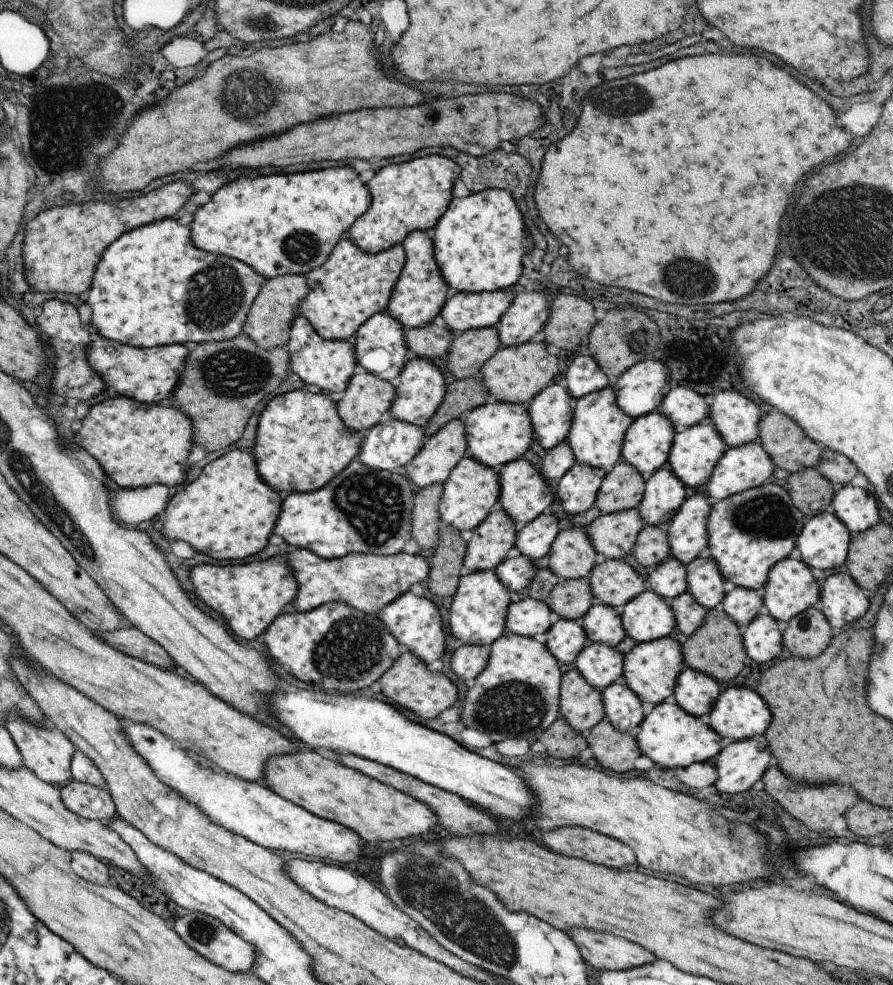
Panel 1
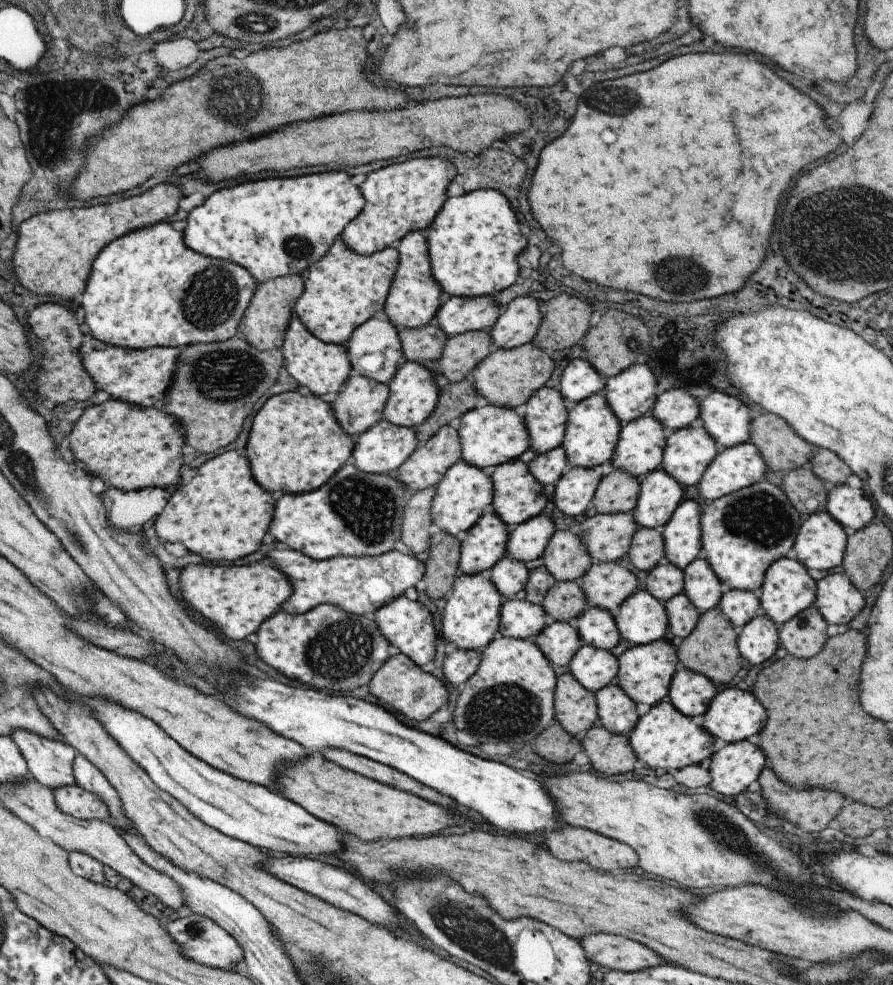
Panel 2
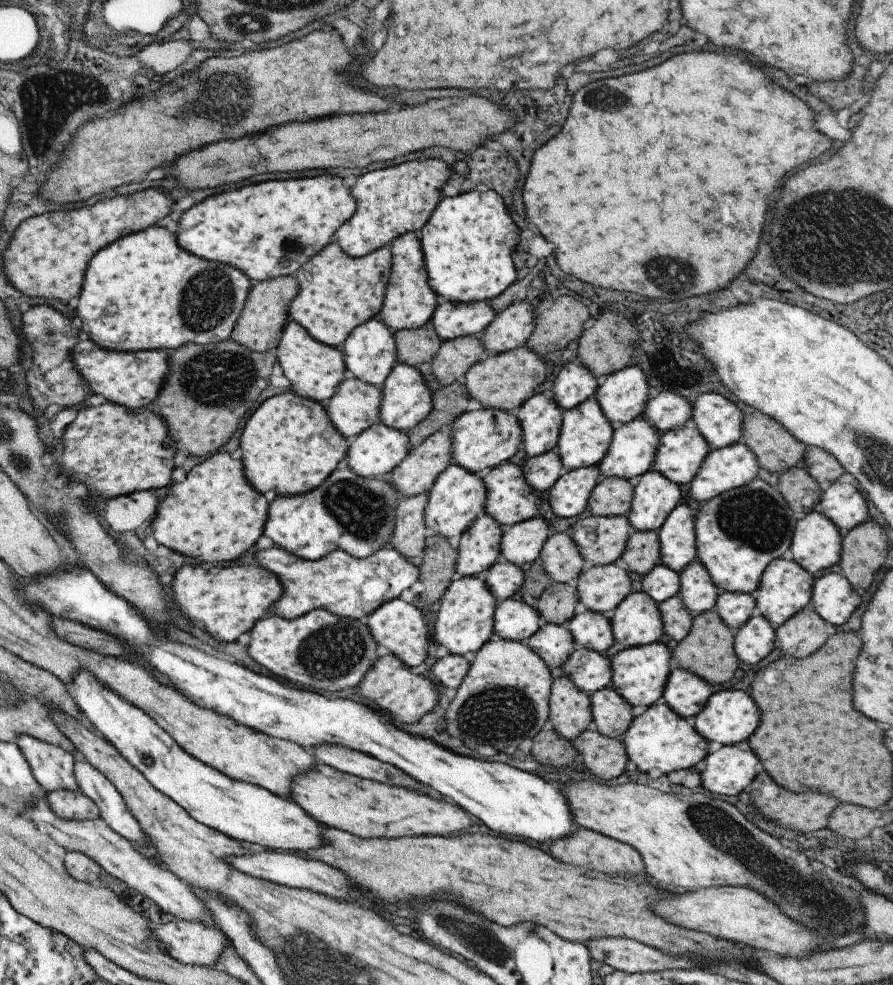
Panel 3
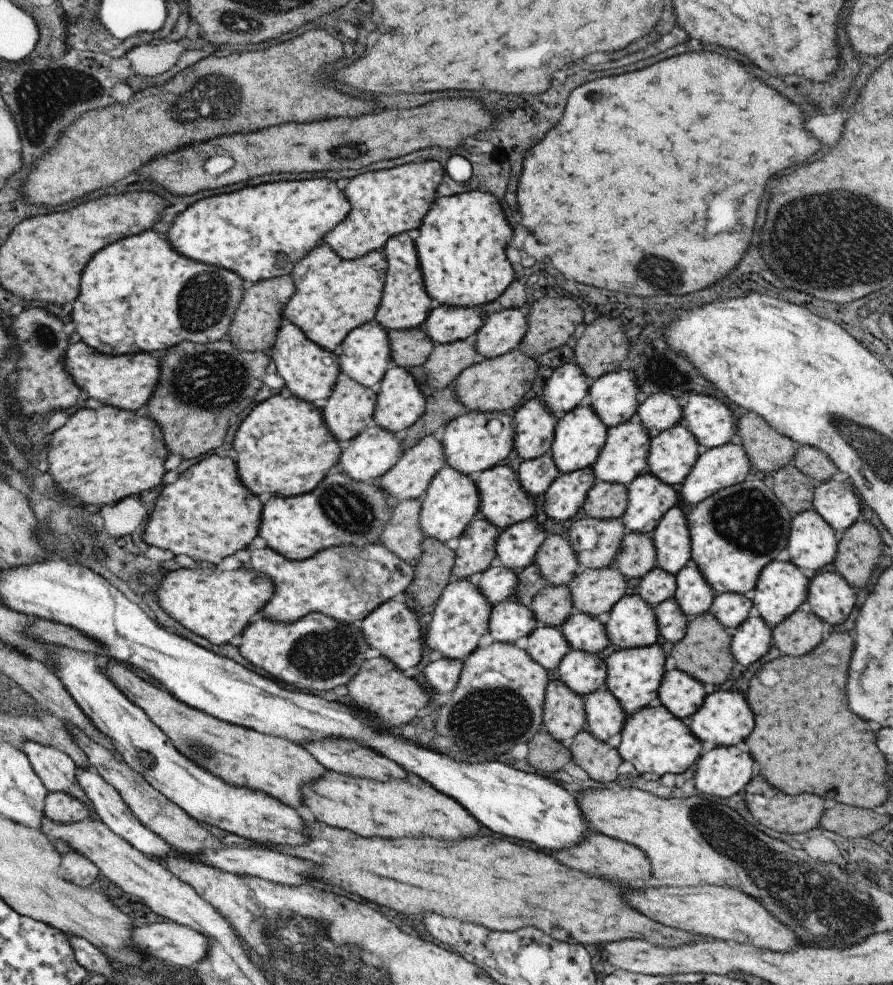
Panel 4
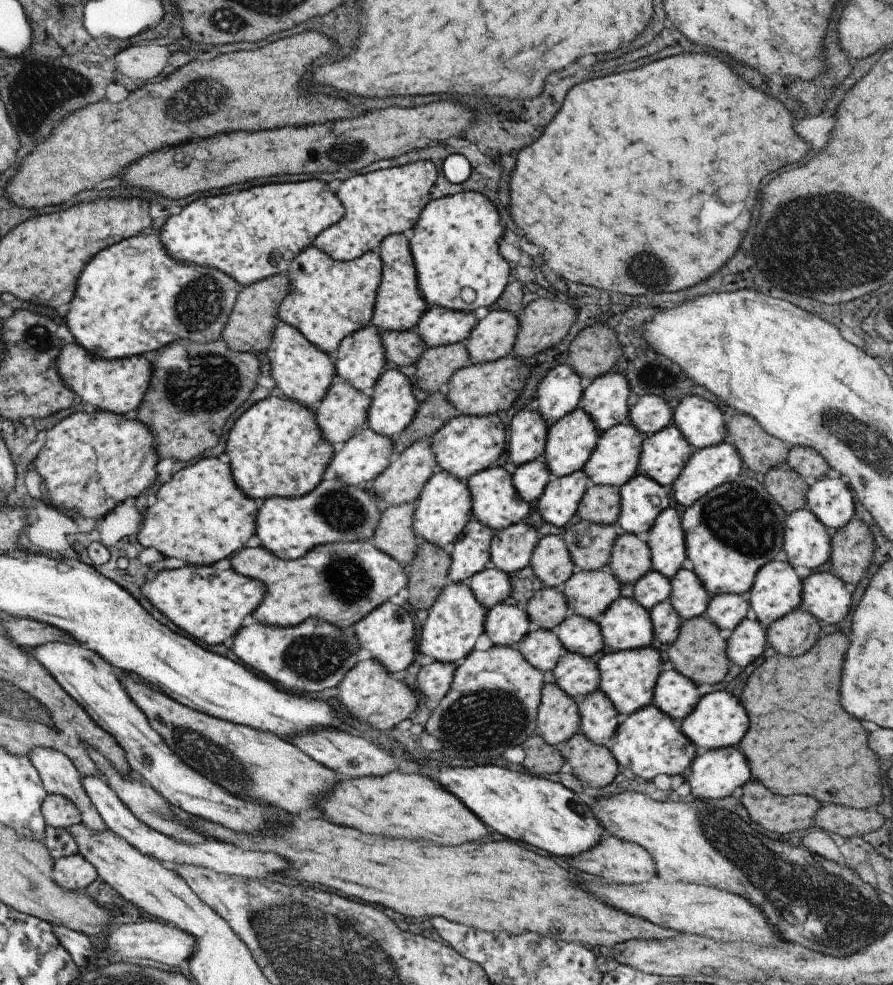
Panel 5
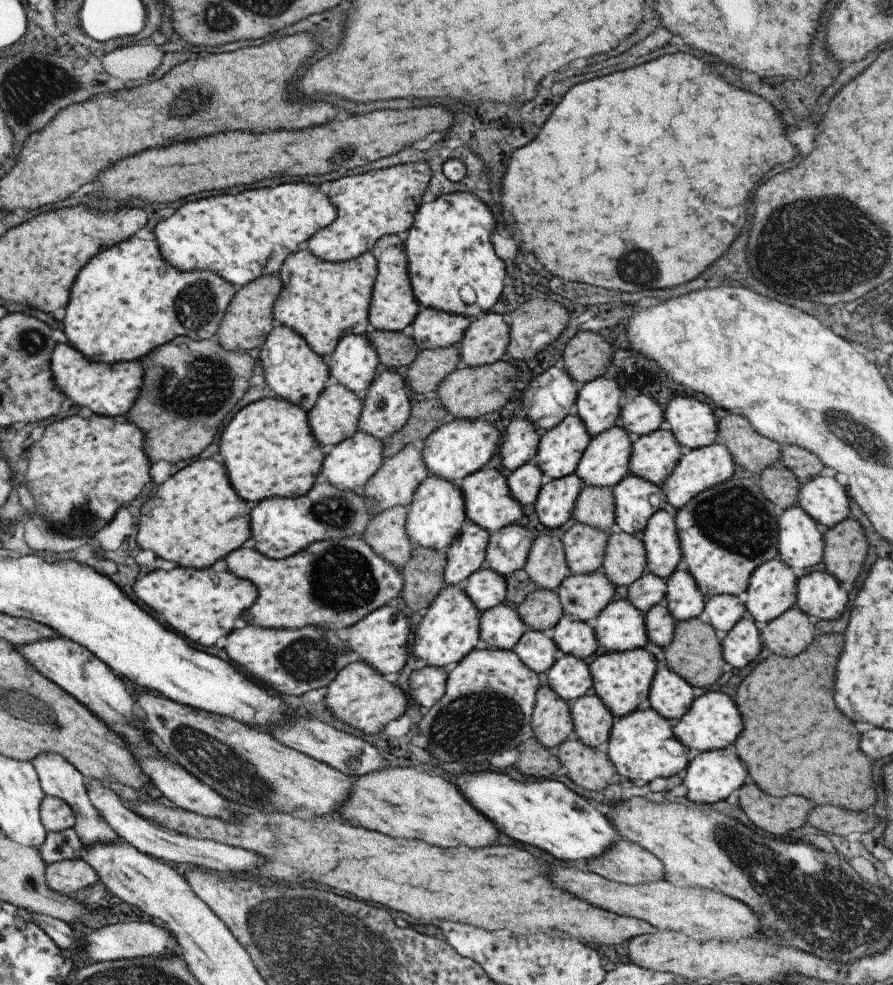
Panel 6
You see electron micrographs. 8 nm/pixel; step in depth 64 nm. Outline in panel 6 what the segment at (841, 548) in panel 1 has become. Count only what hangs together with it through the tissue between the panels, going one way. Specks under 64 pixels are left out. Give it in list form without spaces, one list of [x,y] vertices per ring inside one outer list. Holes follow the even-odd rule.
[[[796,506],[786,509],[777,522],[777,553],[791,568],[809,568],[822,560],[822,528]]]

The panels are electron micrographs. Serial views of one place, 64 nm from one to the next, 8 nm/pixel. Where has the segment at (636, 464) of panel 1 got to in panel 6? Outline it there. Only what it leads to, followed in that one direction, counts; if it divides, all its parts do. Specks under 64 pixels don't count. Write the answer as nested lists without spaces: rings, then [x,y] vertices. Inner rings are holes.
[[[615,424],[591,437],[575,466],[575,476],[581,480],[583,487],[611,488],[630,474],[627,468],[629,454],[631,440],[627,438],[627,432]]]

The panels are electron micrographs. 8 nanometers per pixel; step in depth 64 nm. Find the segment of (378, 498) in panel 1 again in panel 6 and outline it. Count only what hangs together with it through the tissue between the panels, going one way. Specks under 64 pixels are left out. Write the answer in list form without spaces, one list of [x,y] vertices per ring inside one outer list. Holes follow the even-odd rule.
[[[317,480],[309,492],[295,498],[273,497],[259,501],[248,512],[255,550],[271,559],[282,559],[305,550],[309,544],[320,540],[361,538],[365,524],[373,515],[368,500],[351,490],[337,490],[327,480]]]

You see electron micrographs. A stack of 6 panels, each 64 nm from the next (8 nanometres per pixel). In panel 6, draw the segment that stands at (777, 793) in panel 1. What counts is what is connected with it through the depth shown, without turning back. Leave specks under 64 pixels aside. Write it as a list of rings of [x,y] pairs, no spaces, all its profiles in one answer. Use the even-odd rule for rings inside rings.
[[[751,780],[739,788],[738,804],[753,826],[773,836],[799,829],[805,824],[810,809],[815,806],[799,796],[767,796]]]

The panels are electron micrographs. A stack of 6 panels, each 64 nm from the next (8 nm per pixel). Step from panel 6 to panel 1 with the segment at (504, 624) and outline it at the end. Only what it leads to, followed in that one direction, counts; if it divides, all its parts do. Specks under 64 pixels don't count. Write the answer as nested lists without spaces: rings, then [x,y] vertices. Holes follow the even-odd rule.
[[[522,594],[507,606],[505,632],[525,638],[541,638],[556,619],[549,606],[543,601]]]

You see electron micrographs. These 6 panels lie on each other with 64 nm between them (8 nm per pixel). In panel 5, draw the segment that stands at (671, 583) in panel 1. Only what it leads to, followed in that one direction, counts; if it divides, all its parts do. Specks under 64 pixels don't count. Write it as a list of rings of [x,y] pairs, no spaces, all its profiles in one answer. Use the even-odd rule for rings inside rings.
[[[651,570],[637,580],[632,598],[647,611],[658,602],[665,601],[671,592],[671,580]]]

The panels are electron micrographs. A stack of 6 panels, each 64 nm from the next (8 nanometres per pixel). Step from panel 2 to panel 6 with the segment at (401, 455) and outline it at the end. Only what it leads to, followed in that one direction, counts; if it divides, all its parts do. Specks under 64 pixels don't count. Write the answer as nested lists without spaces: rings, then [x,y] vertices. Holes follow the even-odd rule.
[[[361,431],[355,432],[349,438],[342,440],[334,447],[325,451],[321,462],[320,480],[327,480],[337,490],[355,490],[361,488],[381,468],[383,464],[383,444],[373,436]]]

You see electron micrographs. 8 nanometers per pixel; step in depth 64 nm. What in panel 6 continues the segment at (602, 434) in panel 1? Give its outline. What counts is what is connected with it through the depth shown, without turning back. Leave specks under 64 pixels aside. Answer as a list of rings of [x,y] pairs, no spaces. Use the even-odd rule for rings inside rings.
[[[571,412],[557,426],[540,435],[532,462],[546,480],[567,476],[574,472],[589,442],[591,434],[579,416]]]

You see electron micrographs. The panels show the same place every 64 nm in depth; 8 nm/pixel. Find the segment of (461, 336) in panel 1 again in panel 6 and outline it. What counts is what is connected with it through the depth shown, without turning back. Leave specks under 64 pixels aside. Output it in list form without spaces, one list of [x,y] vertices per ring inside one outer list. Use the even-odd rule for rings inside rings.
[[[457,345],[423,349],[407,368],[406,387],[410,393],[431,395],[447,374],[461,366]]]

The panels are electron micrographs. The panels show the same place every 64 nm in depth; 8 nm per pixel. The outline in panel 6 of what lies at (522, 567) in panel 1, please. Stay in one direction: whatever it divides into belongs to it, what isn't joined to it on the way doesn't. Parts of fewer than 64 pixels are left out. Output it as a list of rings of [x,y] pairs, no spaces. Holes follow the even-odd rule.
[[[485,566],[470,574],[460,586],[467,594],[467,598],[473,602],[473,606],[481,613],[504,602],[504,577]]]

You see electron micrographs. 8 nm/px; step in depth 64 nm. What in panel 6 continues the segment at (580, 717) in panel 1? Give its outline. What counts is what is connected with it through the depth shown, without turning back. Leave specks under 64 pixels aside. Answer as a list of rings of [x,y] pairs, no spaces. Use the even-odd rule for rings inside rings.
[[[539,686],[531,712],[532,736],[544,748],[560,745],[573,735],[569,702],[559,698],[551,688]]]

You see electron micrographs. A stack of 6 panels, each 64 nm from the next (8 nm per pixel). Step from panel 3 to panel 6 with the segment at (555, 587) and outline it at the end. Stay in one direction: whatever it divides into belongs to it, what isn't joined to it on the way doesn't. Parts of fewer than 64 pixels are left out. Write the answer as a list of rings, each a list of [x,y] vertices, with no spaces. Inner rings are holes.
[[[536,589],[528,593],[523,602],[516,606],[516,610],[528,630],[546,633],[564,614],[556,592],[545,589]]]

